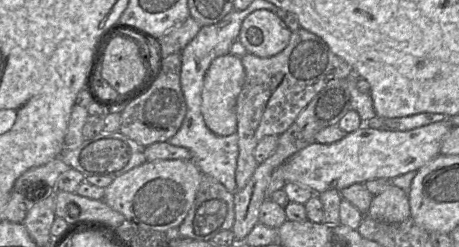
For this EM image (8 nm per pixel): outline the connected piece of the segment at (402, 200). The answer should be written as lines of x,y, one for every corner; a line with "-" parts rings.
390,183
383,192
373,197
365,217
391,224
409,219
408,194

